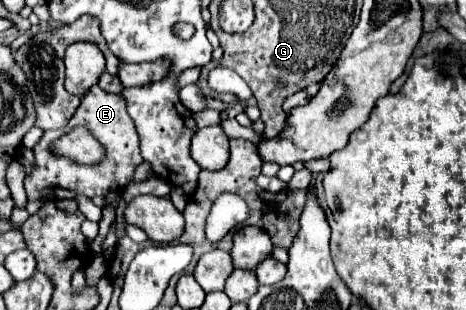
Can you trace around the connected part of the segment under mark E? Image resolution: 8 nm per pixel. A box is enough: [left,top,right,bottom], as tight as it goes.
[24,86,140,202]

